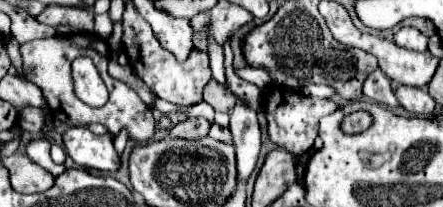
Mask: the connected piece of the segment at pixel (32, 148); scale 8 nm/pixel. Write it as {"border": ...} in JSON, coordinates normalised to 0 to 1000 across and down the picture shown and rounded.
{"border":[[[88,667],[88,676],[70,676],[61,705],[56,705],[56,744],[65,754],[65,773],[74,773],[79,792],[97,802],[106,831],[115,831],[120,850],[133,850],[147,802],[142,792],[124,792],[111,754],[111,715],[115,715],[115,686],[106,667]]]}

